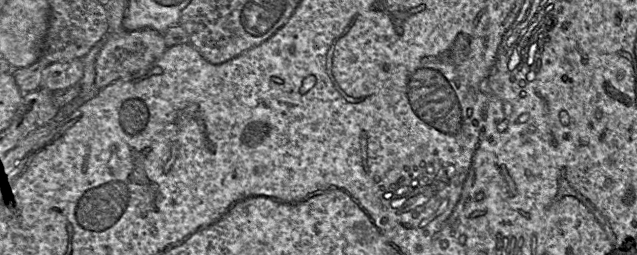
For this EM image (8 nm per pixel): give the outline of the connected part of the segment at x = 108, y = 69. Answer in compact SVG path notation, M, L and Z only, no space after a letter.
M151 28L109 31L95 60L95 86L98 90L152 64L167 49L163 34Z

